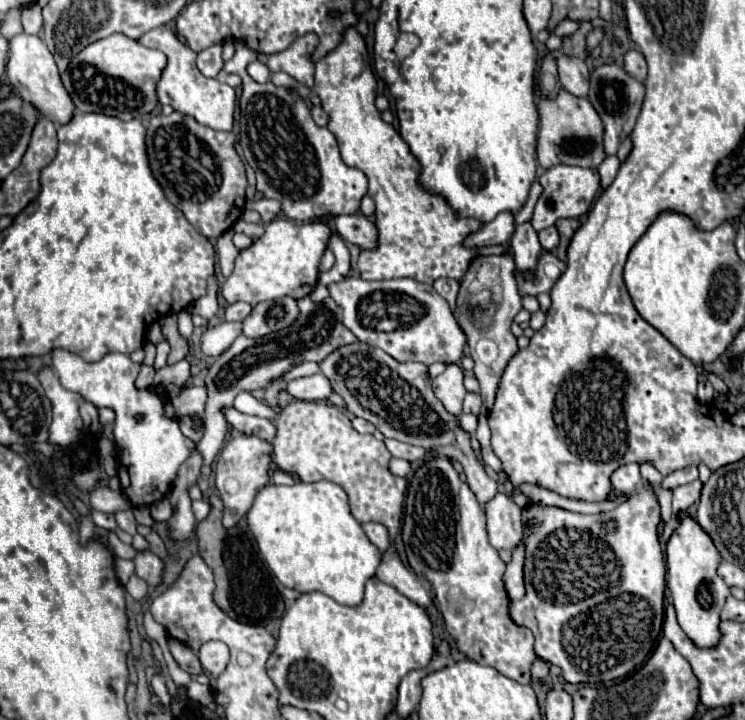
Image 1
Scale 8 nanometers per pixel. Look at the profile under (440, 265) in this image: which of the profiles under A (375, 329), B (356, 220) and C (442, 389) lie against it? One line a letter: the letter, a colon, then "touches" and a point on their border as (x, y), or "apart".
A: touches (395, 277)
B: touches (377, 237)
C: apart

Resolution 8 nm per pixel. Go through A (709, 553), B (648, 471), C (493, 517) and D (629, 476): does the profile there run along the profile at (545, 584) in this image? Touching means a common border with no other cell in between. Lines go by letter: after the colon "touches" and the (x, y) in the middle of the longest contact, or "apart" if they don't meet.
A: touches (665, 567)
B: touches (649, 482)
C: touches (524, 526)
D: touches (635, 489)

